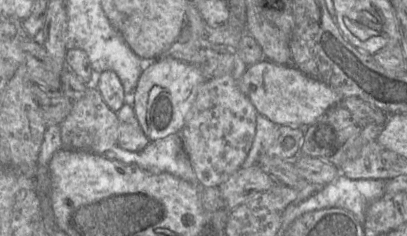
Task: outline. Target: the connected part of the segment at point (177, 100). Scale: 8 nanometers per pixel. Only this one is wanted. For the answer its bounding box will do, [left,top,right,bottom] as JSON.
[132,57,205,142]

